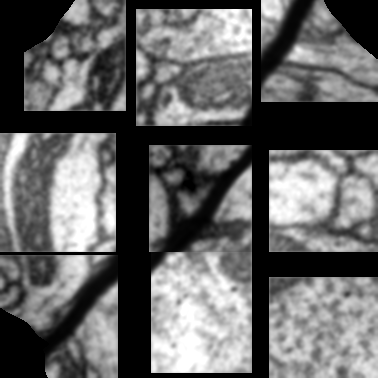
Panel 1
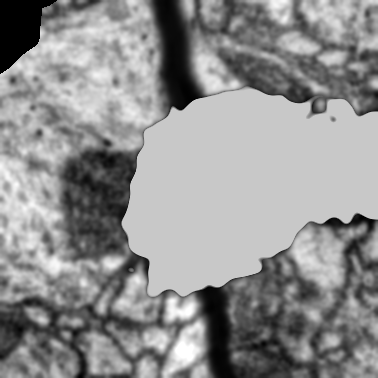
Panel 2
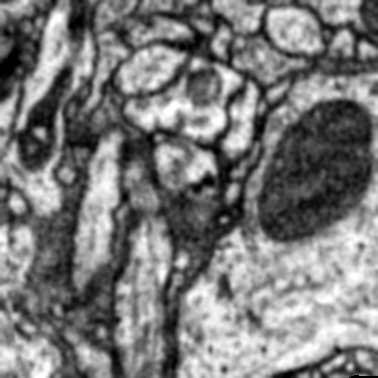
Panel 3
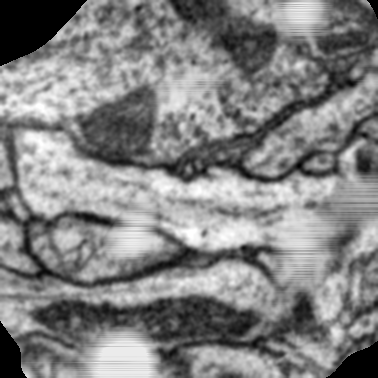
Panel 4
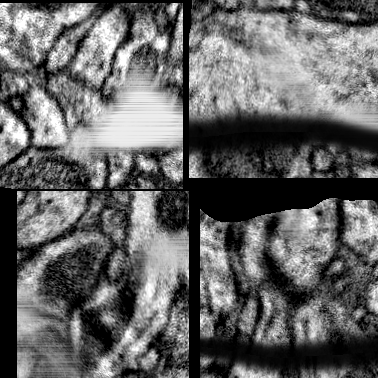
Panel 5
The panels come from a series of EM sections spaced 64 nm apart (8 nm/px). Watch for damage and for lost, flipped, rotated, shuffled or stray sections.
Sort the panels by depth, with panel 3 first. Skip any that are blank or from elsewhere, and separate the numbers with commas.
3, 5, 2, 1, 4

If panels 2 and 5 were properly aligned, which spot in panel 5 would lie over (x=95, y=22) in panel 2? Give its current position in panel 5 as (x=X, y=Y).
(x=270, y=32)

